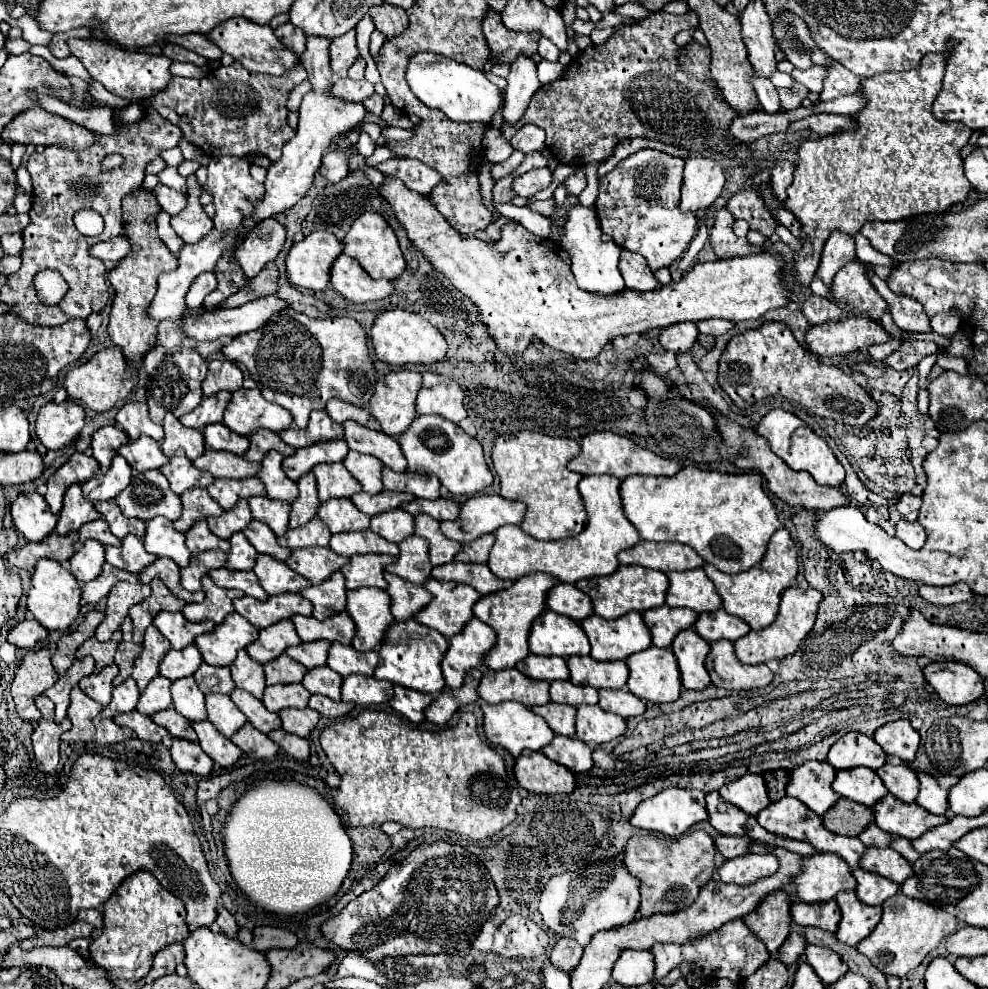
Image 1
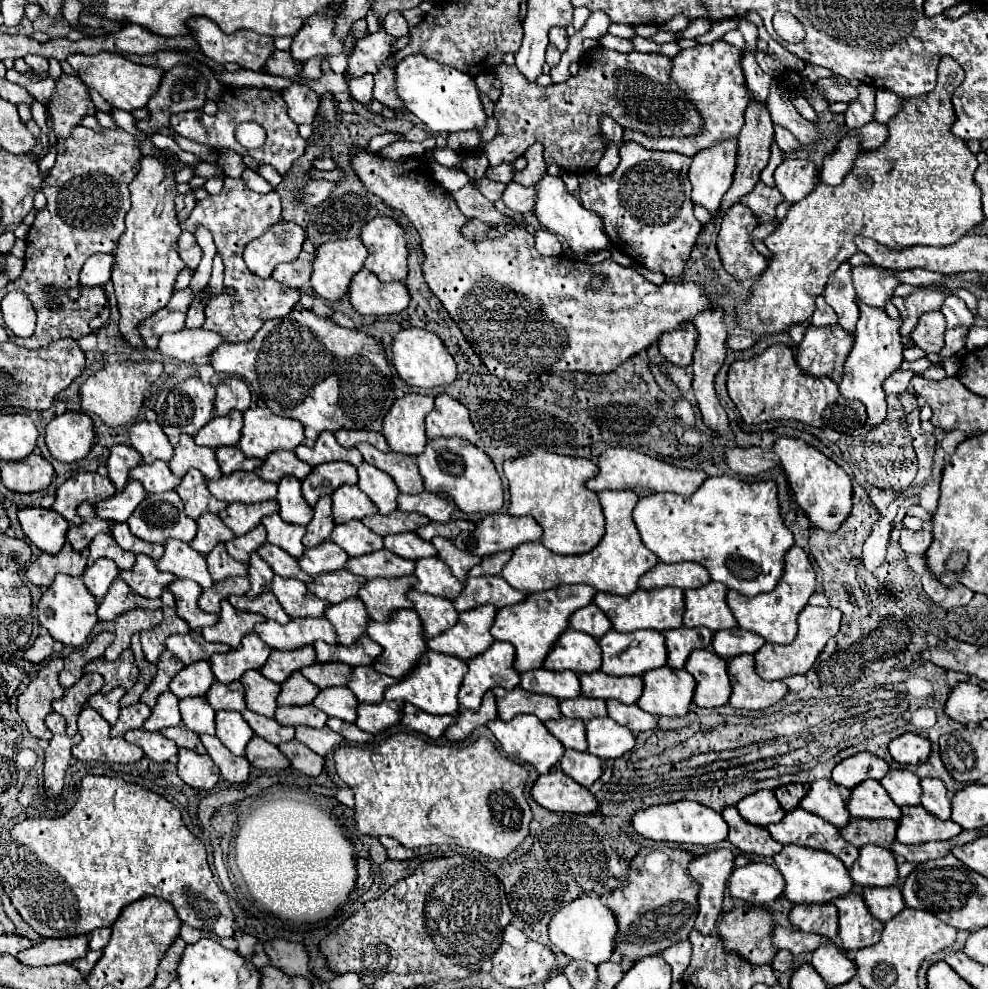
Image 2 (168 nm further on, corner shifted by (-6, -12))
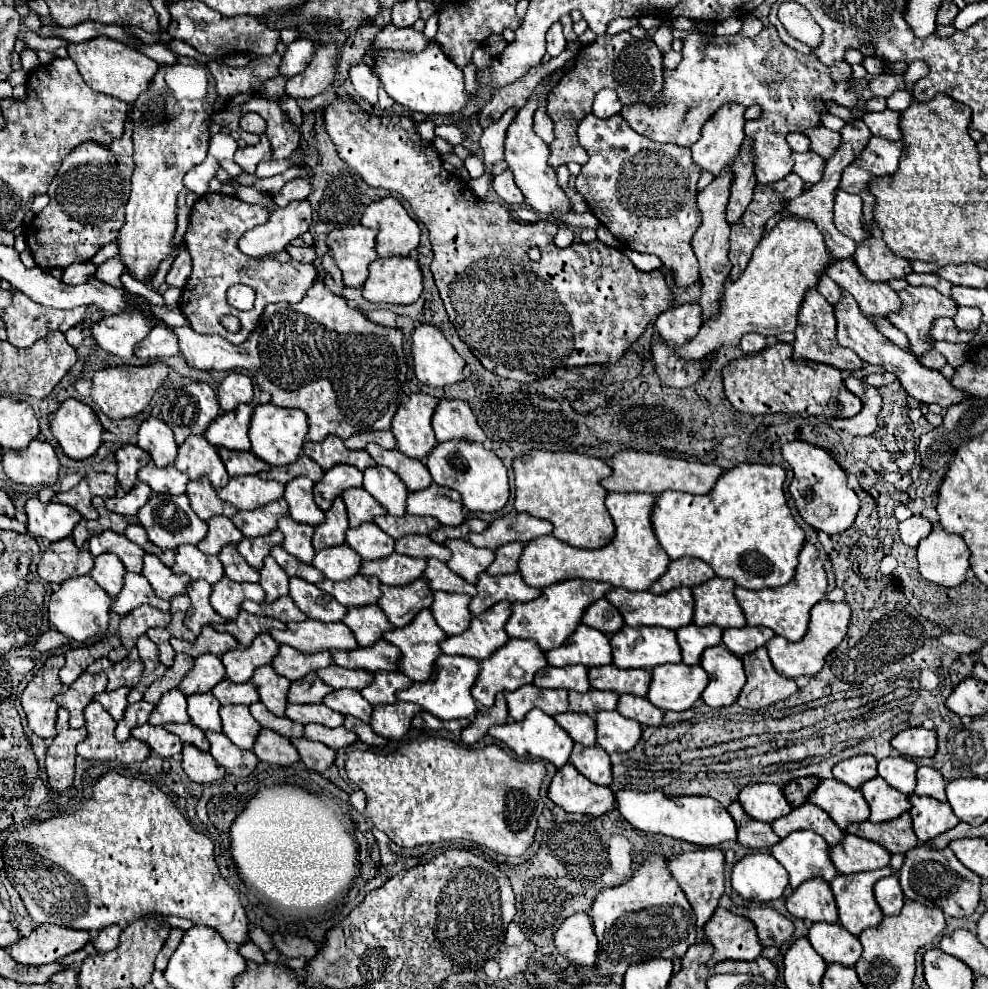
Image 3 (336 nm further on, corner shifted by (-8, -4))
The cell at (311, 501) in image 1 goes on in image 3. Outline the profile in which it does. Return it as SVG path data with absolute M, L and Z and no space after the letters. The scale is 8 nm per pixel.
M336 497L332 501L332 507L324 513L324 521L314 527L314 549L324 549L324 547L334 547L344 543L344 533L348 529L348 519L346 519L346 505L342 503L342 497Z

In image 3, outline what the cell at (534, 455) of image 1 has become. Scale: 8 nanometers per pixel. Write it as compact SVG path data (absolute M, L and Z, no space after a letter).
M534 451L530 457L514 459L514 475L516 475L516 501L514 507L518 513L530 513L538 519L546 519L554 525L552 535L572 547L580 549L598 549L604 547L614 537L614 523L606 511L606 495L608 491L600 487L600 479L610 475L610 467L590 455L576 451Z

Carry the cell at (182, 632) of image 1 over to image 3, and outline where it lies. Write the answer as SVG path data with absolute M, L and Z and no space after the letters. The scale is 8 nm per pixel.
M210 625L202 627L202 633L190 643L186 639L170 639L176 653L188 653L190 657L200 657L204 653L212 655L224 655L230 649L238 647L238 641L230 633L218 633Z

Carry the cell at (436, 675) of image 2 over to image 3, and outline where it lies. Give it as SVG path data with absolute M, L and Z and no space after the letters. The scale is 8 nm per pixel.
M440 655L436 659L436 677L424 681L424 683L412 683L408 689L398 691L398 699L402 701L412 701L418 703L424 711L440 717L440 719L472 719L476 715L476 701L470 695L470 689L476 681L480 663L472 657L454 657L454 655Z

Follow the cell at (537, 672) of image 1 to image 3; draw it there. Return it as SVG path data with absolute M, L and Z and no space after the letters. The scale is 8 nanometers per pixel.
M546 665L534 677L534 685L540 689L576 689L586 693L588 685L588 669L582 665L570 667L550 667Z

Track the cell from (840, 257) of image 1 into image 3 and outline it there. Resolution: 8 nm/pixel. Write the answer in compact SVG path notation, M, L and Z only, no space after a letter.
M842 291L842 299L834 305L834 313L836 313L836 321L838 321L838 343L842 347L852 349L856 355L860 355L860 359L864 363L874 363L874 365L882 365L886 371L894 371L898 375L898 381L902 383L902 387L906 389L906 393L922 403L938 403L942 409L948 409L956 403L962 403L968 395L960 389L956 389L950 379L946 379L940 371L932 371L924 365L918 363L918 359L902 349L898 349L892 341L888 341L876 327L874 323L870 323L868 319L862 317L858 303L852 295L848 295L848 291Z

